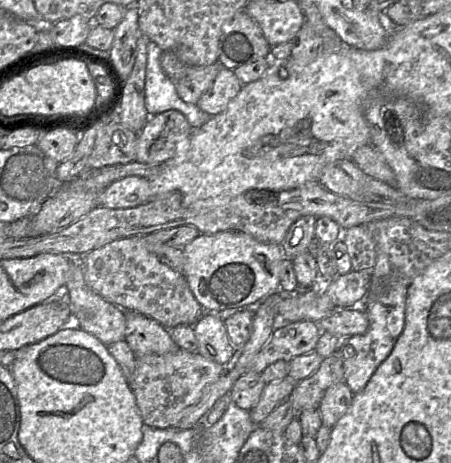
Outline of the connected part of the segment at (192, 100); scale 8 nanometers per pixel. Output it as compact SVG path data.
M219 62L203 67L189 66L186 75L174 82L177 94L184 102L196 105L200 97L212 86L221 67Z

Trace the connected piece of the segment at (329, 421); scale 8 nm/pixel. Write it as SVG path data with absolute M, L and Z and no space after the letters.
M338 382L330 386L320 403L318 410L322 423L332 428L349 410L354 393L345 382Z

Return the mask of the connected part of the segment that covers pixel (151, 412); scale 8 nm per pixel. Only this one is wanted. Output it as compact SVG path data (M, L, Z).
M183 349L163 355L146 354L136 357L130 388L144 425L159 429L175 427L182 418L182 411L200 399L204 388L215 382L222 370L223 365L208 360L197 352Z

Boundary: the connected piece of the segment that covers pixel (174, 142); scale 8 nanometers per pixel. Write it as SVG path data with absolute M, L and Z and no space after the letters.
M177 110L150 116L138 134L136 162L153 165L171 159L177 145L186 140L192 131L185 116Z

